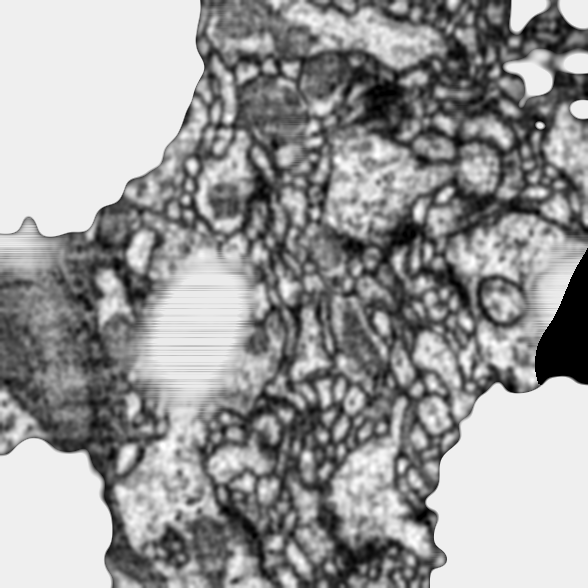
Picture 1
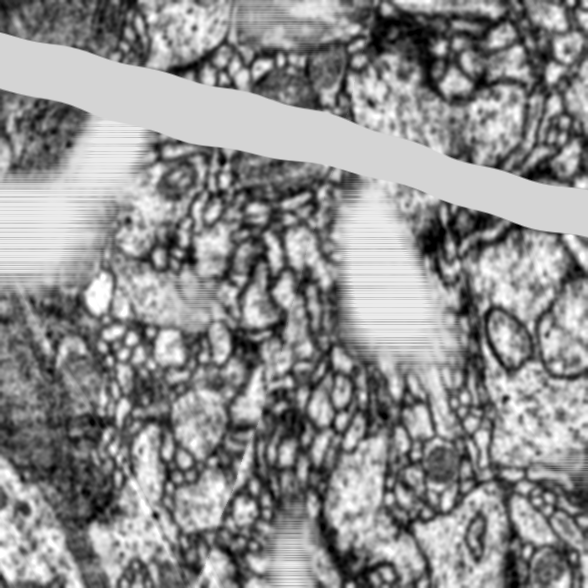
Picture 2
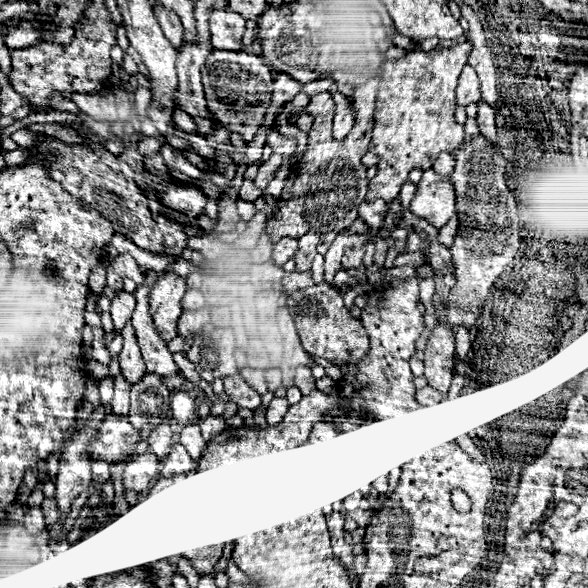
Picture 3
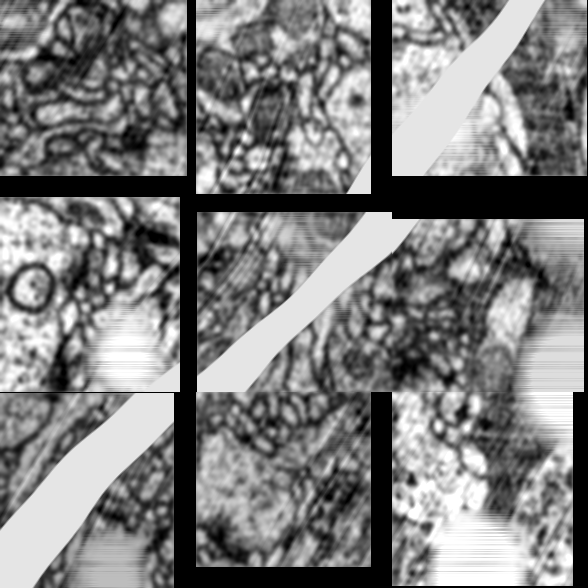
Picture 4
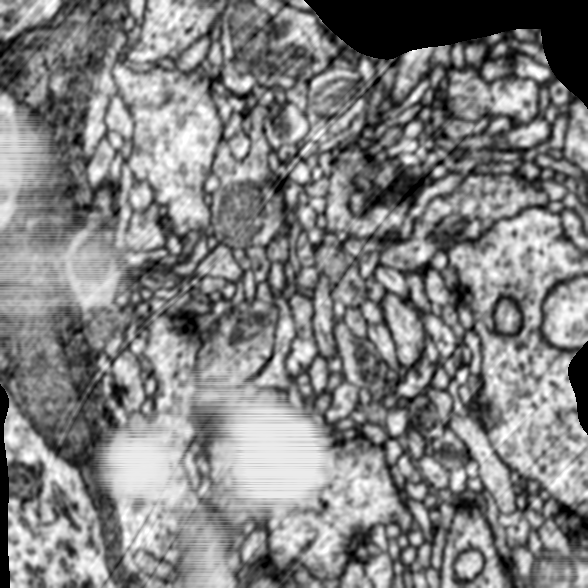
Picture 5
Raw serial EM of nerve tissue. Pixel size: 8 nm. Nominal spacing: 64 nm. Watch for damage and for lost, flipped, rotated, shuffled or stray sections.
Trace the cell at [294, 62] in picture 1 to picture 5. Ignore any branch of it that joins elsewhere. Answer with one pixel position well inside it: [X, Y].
[298, 96]

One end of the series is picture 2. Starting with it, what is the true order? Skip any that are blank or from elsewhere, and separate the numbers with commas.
2, 1, 4, 5, 3

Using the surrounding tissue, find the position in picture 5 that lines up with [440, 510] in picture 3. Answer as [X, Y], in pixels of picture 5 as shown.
[157, 516]

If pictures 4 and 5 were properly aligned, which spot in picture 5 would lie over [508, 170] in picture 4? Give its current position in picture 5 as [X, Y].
[98, 184]

